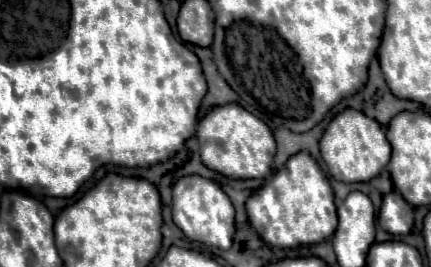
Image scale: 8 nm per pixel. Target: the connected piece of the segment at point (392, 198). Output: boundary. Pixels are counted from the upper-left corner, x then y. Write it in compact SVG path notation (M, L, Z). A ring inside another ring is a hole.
M392 190L384 196L378 222L390 234L408 234L414 224L414 210L406 200L402 200L400 192Z

